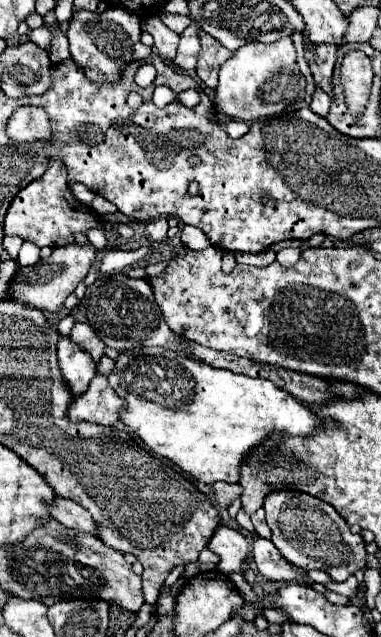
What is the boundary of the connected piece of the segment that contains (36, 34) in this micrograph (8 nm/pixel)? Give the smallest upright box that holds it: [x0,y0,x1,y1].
[29,26,51,48]

